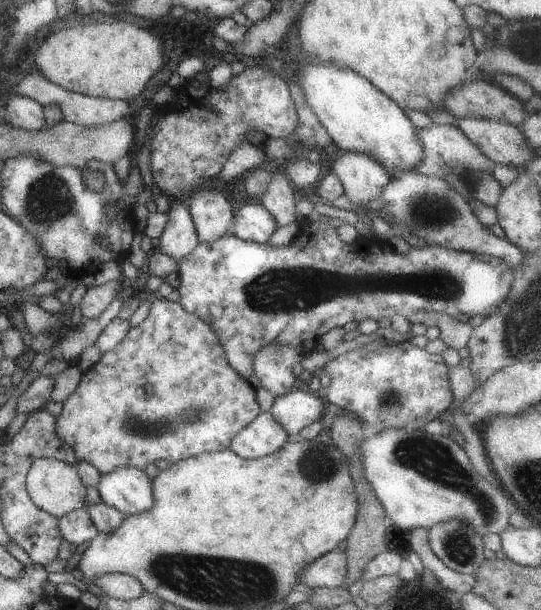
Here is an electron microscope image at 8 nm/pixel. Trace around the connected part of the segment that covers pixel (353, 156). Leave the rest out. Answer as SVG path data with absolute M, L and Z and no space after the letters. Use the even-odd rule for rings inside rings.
M344 151L332 158L330 172L336 175L350 204L361 206L374 200L389 181L383 166L362 153Z

